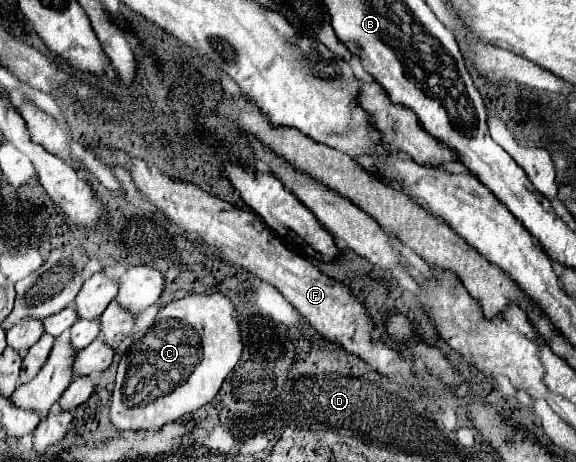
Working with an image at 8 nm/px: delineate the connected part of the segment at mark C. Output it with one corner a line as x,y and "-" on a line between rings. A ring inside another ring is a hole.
220,292
190,294
168,302
160,308
146,334
130,344
118,364
110,396
112,426
120,432
158,430
202,408
218,394
222,382
238,364
242,350
238,312

